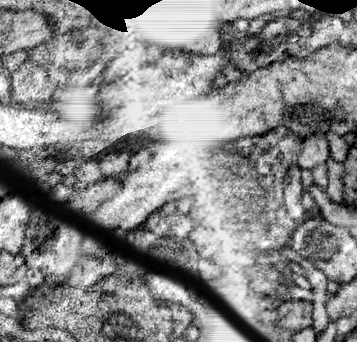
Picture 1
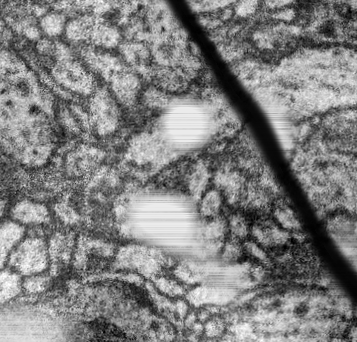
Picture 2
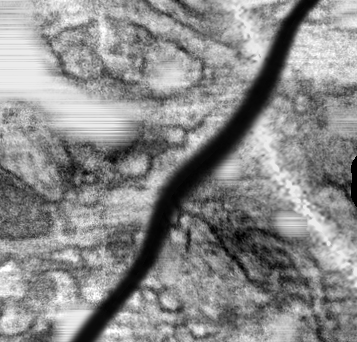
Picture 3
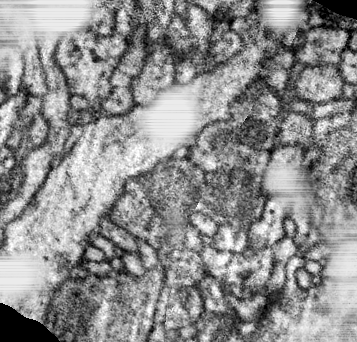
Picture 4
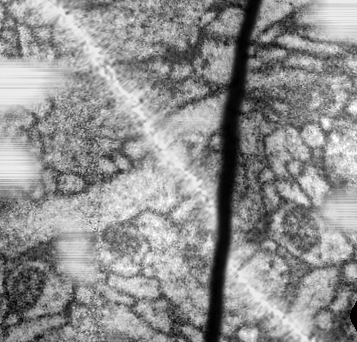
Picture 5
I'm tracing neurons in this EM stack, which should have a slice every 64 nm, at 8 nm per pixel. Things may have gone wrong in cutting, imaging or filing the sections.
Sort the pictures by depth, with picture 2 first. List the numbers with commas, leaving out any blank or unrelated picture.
2, 4, 3, 1, 5

